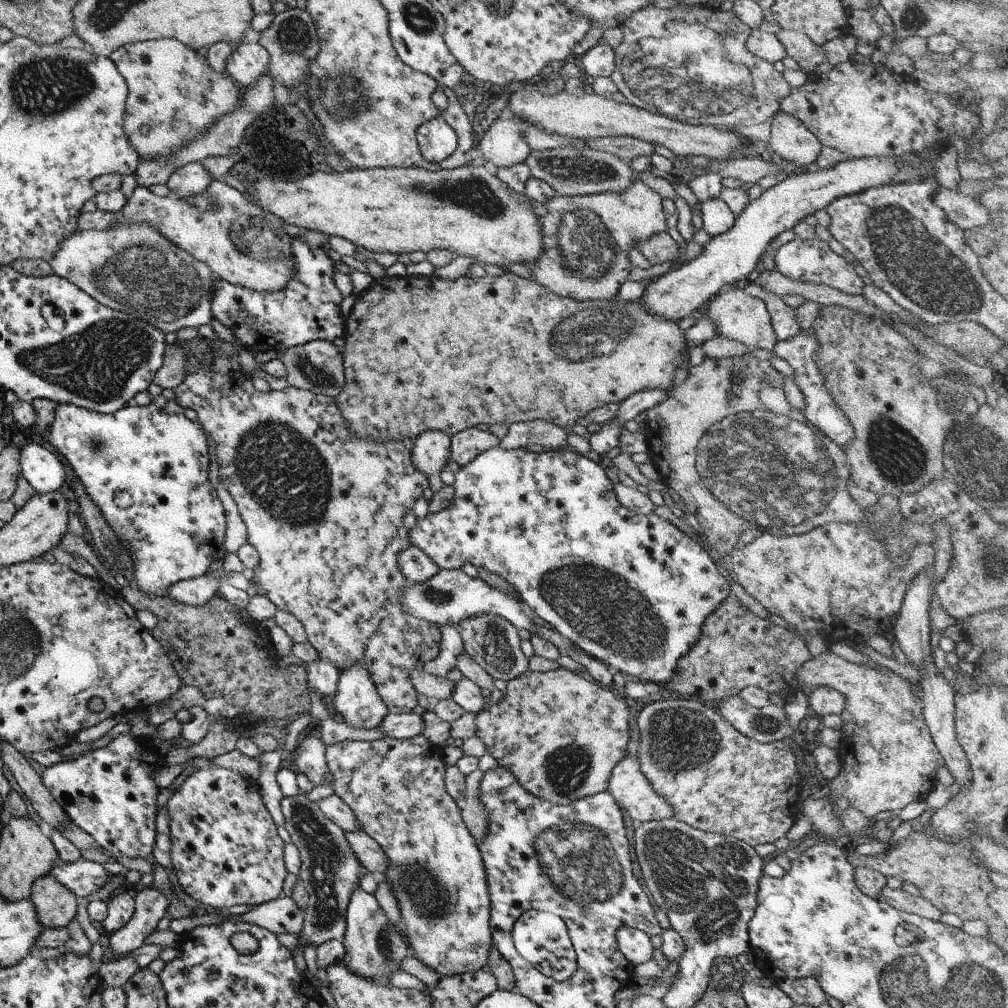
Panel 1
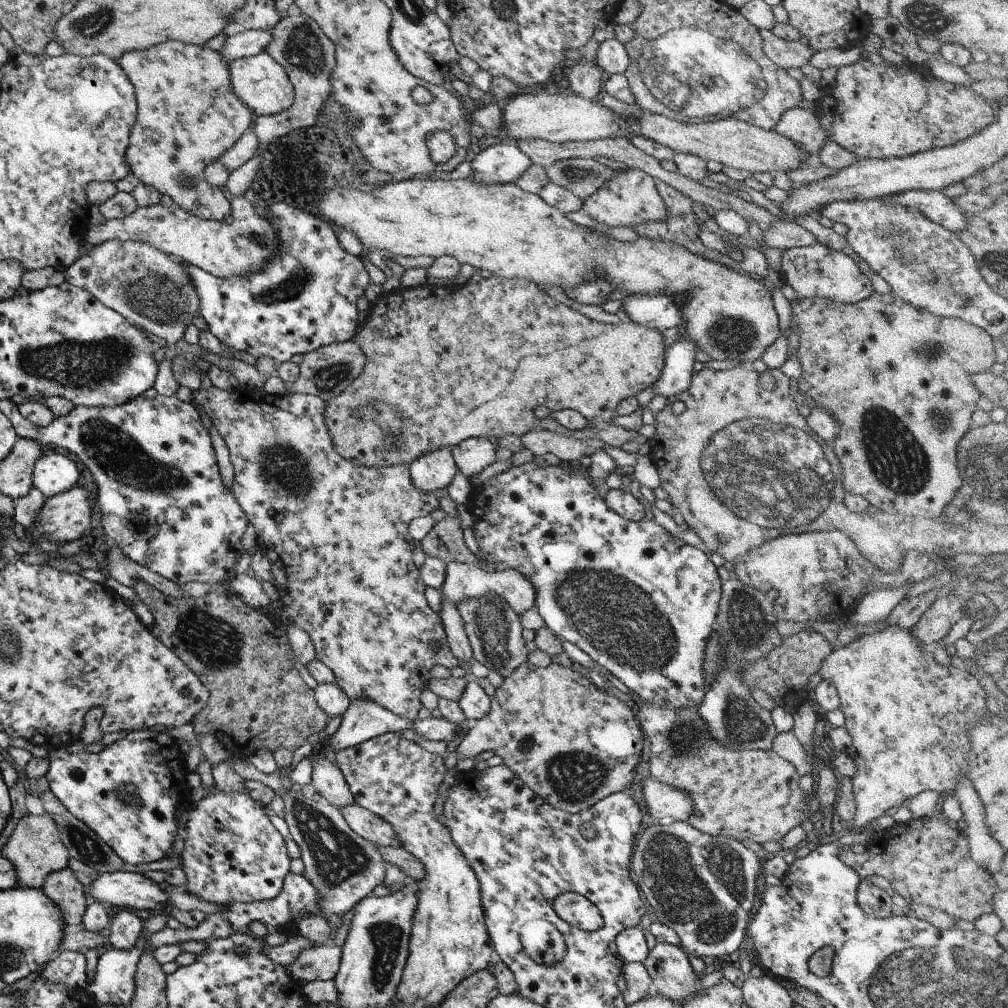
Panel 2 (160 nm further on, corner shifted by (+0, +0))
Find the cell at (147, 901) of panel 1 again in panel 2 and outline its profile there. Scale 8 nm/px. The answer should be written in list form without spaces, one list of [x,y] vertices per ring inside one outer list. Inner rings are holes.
[[[141,931],[133,946],[129,946],[129,950],[111,948],[99,956],[93,979],[84,989],[95,1000],[97,1007],[103,1004],[128,1007],[131,1003],[133,974],[146,946],[144,942]]]

